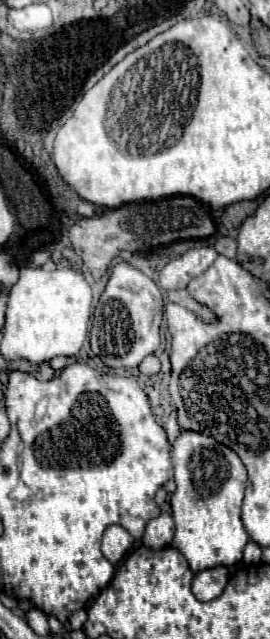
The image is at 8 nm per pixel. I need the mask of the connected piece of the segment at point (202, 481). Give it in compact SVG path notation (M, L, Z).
M181 431L171 449L171 461L177 485L171 495L177 527L171 545L187 559L193 573L237 565L243 559L243 549L249 541L241 523L241 505L247 487L245 465L229 447L193 431Z

